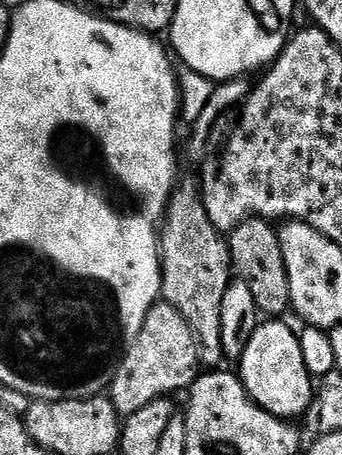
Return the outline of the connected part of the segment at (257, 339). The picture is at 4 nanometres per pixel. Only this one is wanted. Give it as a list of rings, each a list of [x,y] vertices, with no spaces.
[[[264,320],[257,325],[250,336],[250,344],[246,344],[246,352],[238,360],[238,374],[243,379],[249,396],[274,417],[296,420],[299,414],[309,413],[314,402],[314,378],[309,374],[306,363],[302,358],[302,348],[297,331],[292,331],[284,320]]]

